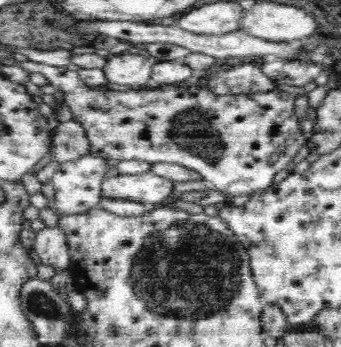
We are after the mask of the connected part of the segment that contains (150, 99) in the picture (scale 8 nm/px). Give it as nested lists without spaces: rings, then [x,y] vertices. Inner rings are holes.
[[[20,62],[18,64],[24,70],[28,72],[38,72],[48,79],[48,82],[54,86],[58,92],[61,92],[64,96],[64,102],[66,106],[70,108],[70,112],[73,114],[73,119],[79,122],[85,130],[86,136],[88,137],[91,154],[100,156],[104,158],[113,158],[114,160],[121,161],[126,160],[136,160],[142,163],[148,163],[148,165],[154,165],[159,163],[170,163],[182,165],[190,169],[190,171],[198,172],[202,175],[206,181],[214,184],[215,190],[222,193],[230,195],[233,197],[238,196],[249,196],[252,197],[258,193],[265,192],[269,190],[273,185],[274,177],[281,170],[285,170],[292,162],[294,156],[297,156],[302,148],[305,148],[307,144],[307,139],[304,137],[304,130],[300,127],[300,121],[294,108],[294,100],[296,96],[286,93],[284,90],[270,90],[270,92],[254,92],[254,94],[228,94],[218,96],[216,93],[210,91],[206,87],[206,79],[209,79],[213,74],[200,75],[201,81],[195,85],[192,81],[188,85],[182,85],[181,87],[176,87],[176,85],[167,85],[167,87],[162,87],[160,89],[142,89],[142,88],[132,88],[126,91],[114,91],[111,89],[106,89],[105,91],[100,91],[96,87],[89,87],[82,79],[79,77],[78,71],[69,70],[64,66],[48,66],[47,64],[38,64],[37,62]],[[94,110],[104,110],[104,114],[94,114]]]

